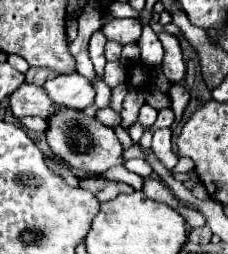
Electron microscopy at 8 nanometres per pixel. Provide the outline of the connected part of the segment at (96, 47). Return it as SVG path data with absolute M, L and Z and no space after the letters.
M98 30L95 32L89 41L89 57L94 65L95 72L98 78L102 78L104 74L104 67L107 63L104 56L104 46L107 42L107 38Z

